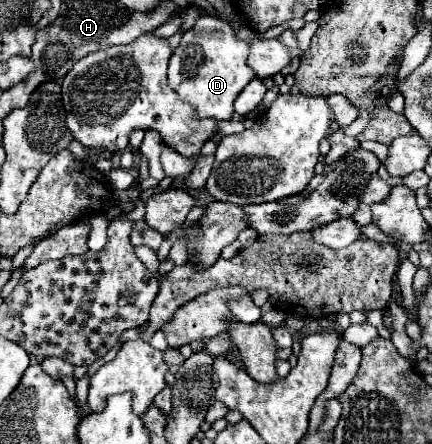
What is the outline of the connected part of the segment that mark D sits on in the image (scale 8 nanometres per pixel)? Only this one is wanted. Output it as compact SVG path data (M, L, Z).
M200 16L196 24L182 34L180 46L170 58L168 86L180 96L182 102L194 108L196 118L230 120L234 114L234 100L254 78L250 66L246 64L248 50L250 46L234 36L226 20Z

